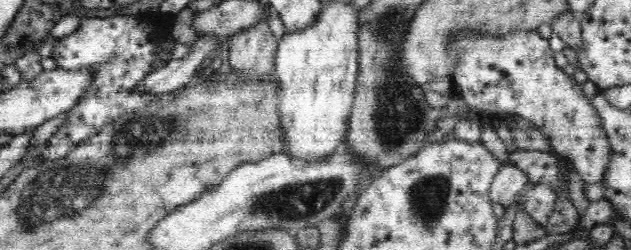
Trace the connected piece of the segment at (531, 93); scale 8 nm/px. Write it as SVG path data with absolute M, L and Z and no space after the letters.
M520 31L500 38L458 34L450 40L450 55L460 59L452 77L452 94L483 112L510 112L533 122L548 139L554 152L568 157L584 182L598 183L611 168L610 139L594 105L582 95L582 86L572 76L558 70L554 52L538 31Z

